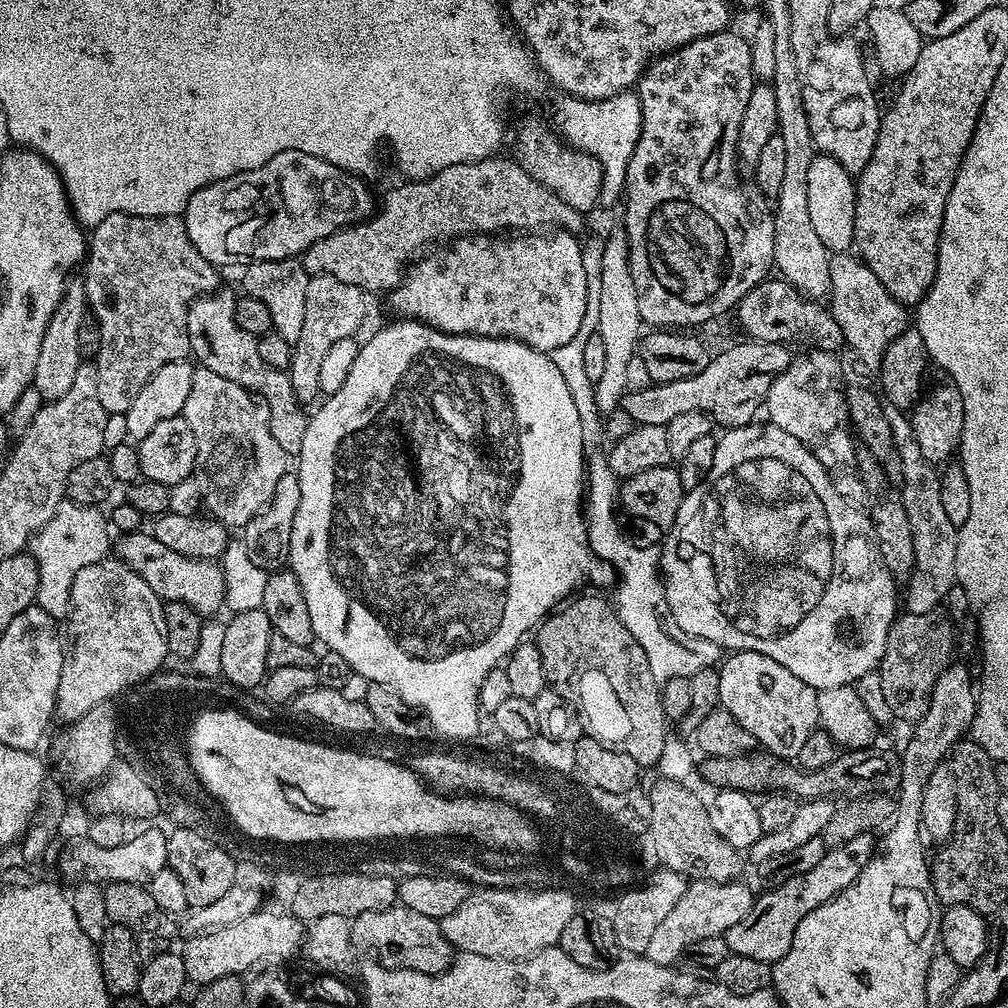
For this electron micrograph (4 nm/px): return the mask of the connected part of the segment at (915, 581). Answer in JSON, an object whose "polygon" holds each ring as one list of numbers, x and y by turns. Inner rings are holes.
{"polygon":[[892,410,888,412,888,421,894,454,902,462,902,478,904,479,902,495,906,506,906,518,910,522,910,534,914,538,914,568,906,581,908,589,905,592,903,589,902,604,909,612,926,614,937,611,947,601,949,590,956,584,956,534,958,529,946,518,945,508,942,507,939,494,940,477,937,469,929,464,928,460,922,458,918,438,914,438,911,419,903,411]]}

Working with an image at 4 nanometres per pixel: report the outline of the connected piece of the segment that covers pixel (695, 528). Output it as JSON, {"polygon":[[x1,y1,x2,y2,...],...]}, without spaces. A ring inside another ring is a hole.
{"polygon":[[770,422,760,423,727,429,723,433,724,437,721,435,717,439,714,466,710,466,710,474,706,474,701,484,685,491,684,501,678,506,678,518,667,529,665,536,668,537,660,548,660,575,670,614,674,614,674,622,678,622,686,634,694,634,694,638,706,638,706,642,714,642,722,650,766,654,766,658,774,658,774,662,786,666,790,674,802,678,802,682,811,688,819,690,855,685,862,674,879,669,880,659,886,650,888,631,898,615,898,581,890,574,890,570,886,570,886,562,882,562,872,521,832,485,833,477,822,462,816,460,813,449,805,441,794,438,794,434,786,434,786,430],[780,530,782,536,788,536,790,532,790,538,776,538,774,542,778,544,772,544,772,534,780,534]]}

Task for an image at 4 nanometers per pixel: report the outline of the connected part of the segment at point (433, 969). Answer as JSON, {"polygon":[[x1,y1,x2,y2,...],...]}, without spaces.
{"polygon":[[397,902,386,910,370,910,351,917,352,943,362,953,369,952,375,963,387,968,418,970,422,974,438,974,452,965,454,949,442,934,440,922,426,918,426,914,404,907]]}

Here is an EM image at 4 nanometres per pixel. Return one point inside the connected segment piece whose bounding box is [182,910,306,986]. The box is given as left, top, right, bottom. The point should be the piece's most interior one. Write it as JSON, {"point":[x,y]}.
{"point":[214,954]}

